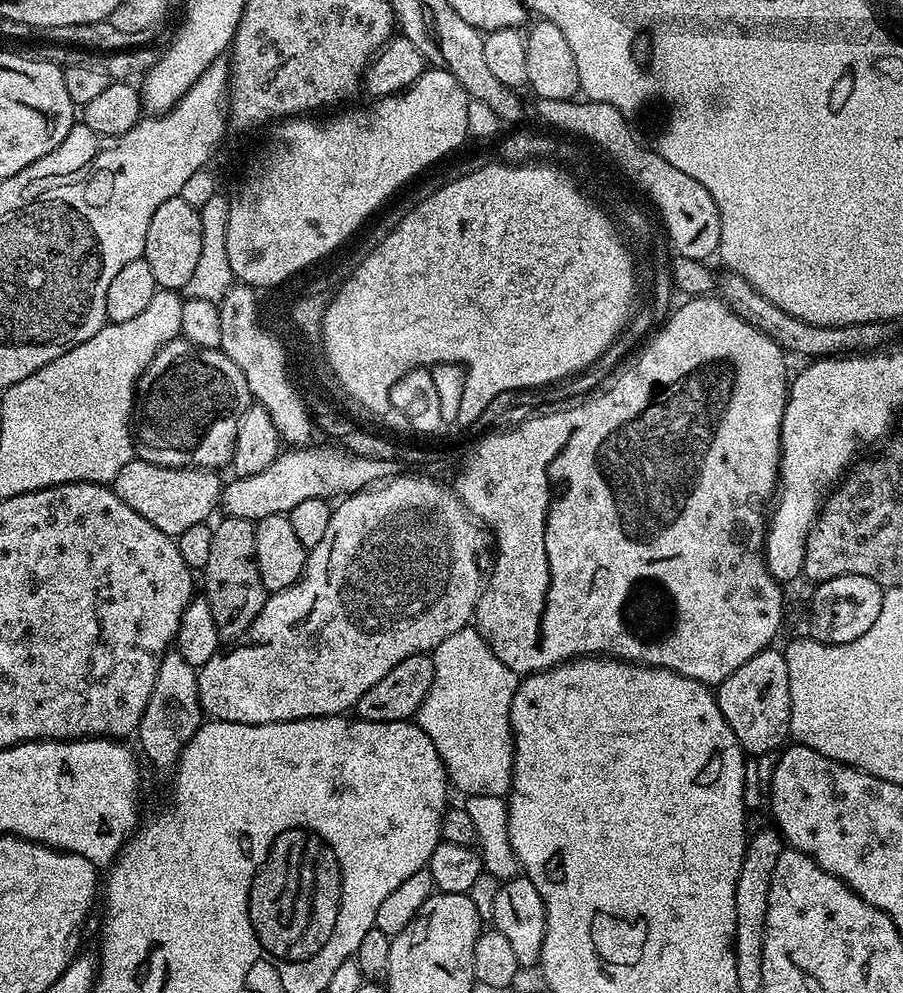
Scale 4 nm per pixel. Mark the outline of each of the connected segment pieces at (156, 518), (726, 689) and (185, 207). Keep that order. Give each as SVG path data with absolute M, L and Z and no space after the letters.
M133 458L116 475L110 487L130 510L142 514L150 526L158 526L162 534L178 537L182 530L198 526L209 519L212 511L217 511L222 495L222 480L215 471L189 466L186 468L167 468Z
M769 646L754 654L750 662L738 666L738 670L715 689L716 701L730 730L734 730L745 753L752 755L753 752L756 756L763 752L775 753L790 736L790 673L786 671L783 651L774 649Z
M180 196L170 198L154 210L154 218L150 218L150 230L146 230L146 246L143 259L150 262L150 271L154 274L157 285L164 290L183 290L186 282L190 282L194 270L198 267L198 257L202 254L202 222L197 205L184 200Z

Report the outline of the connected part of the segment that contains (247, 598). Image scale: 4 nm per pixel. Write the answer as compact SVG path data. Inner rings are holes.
M224 516L221 521L220 525L217 523L212 529L212 533L214 534L214 543L212 545L212 550L210 550L210 562L206 562L206 566L202 570L202 576L204 576L204 592L202 592L202 596L203 599L210 602L210 610L214 610L214 618L216 619L218 634L220 635L221 641L236 642L241 638L247 637L248 628L254 622L254 618L258 618L258 614L262 610L264 603L268 601L270 594L265 590L262 578L258 574L258 562L256 561L256 524L246 518L234 518L233 516Z

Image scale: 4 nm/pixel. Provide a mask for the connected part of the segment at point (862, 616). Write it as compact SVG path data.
M839 575L821 581L812 596L809 637L820 644L845 645L866 634L881 613L884 589L872 578L862 575Z

